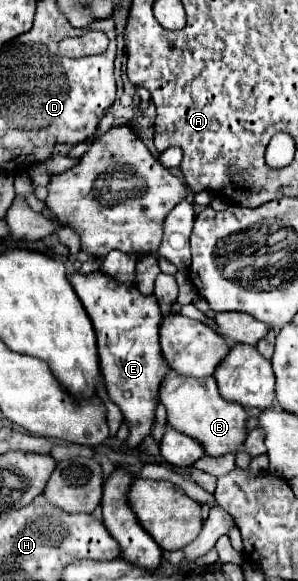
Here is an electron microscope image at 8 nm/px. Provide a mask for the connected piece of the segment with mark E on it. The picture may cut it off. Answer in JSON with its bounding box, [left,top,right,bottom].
[69,271,169,447]

